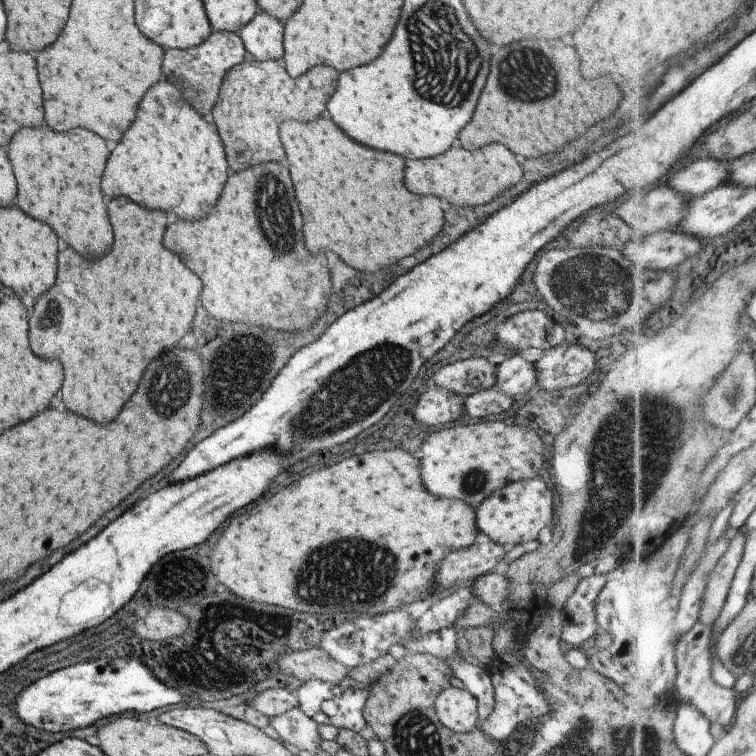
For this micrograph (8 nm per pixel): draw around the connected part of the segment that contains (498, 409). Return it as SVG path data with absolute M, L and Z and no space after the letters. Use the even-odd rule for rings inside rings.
M492 387L475 392L465 397L465 416L472 418L486 418L486 416L498 416L502 412L508 412L514 404L514 399L508 396L500 387Z

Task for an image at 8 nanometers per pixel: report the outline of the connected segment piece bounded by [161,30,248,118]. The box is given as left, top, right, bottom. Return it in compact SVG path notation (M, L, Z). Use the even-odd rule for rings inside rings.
M213 30L210 36L198 46L188 50L165 51L161 66L162 77L178 78L184 86L184 90L181 92L183 102L189 104L200 116L206 118L206 116L212 115L212 109L217 103L225 74L232 67L236 67L244 61L246 55L248 52L237 33L221 33Z

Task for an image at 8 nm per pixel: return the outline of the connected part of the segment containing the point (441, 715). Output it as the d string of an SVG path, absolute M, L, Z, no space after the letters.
M448 687L435 702L435 711L440 722L452 732L469 733L480 723L477 700L468 689Z

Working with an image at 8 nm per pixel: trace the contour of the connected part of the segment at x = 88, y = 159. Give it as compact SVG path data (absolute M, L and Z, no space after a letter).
M22 128L10 140L10 160L18 180L18 206L32 218L38 218L54 228L58 238L66 240L80 256L96 256L110 252L112 226L104 206L104 196L100 192L102 172L108 160L108 148L100 136L94 132L76 128L74 132L56 134L50 128Z

